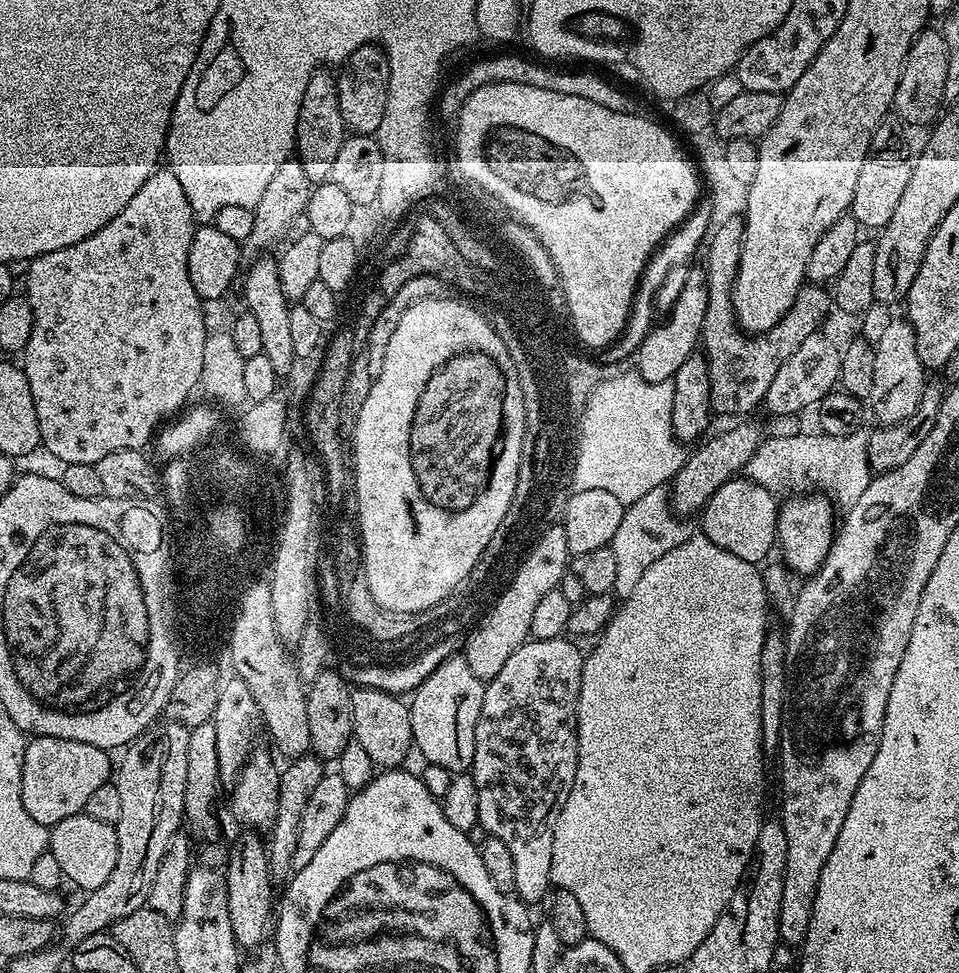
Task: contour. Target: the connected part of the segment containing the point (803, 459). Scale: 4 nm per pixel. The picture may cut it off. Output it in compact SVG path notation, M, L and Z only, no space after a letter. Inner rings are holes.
M861 430L824 443L828 444L816 444L815 438L807 434L788 438L768 436L761 439L758 450L754 450L750 462L746 462L743 475L774 494L780 494L783 488L793 488L796 494L808 494L811 488L821 488L829 492L824 494L837 505L841 504L841 509L850 509L862 498L862 490L866 490L873 478L868 465L868 432Z

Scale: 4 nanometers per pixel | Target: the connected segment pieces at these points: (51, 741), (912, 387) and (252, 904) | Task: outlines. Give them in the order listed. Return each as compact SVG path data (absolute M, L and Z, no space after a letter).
M32 736L25 743L22 758L22 804L26 806L26 814L34 818L34 822L51 826L62 822L62 818L70 818L84 811L90 794L98 790L98 786L107 785L114 776L114 760L109 753L98 746L90 746L86 742L74 742L70 738L54 738L53 736Z
M893 318L876 343L874 343L874 382L870 397L870 412L884 426L901 424L918 406L926 387L926 369L918 358L918 346L912 325L904 318Z
M255 831L244 832L241 840L232 844L232 854L228 868L224 872L224 881L228 891L228 909L230 910L230 926L234 930L234 938L241 949L256 950L269 939L270 929L274 924L274 896L272 900L272 880L274 873L268 863L268 849L265 841Z

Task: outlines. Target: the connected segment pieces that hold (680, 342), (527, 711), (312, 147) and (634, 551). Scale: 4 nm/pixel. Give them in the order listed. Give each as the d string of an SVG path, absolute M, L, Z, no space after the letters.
M693 266L686 276L686 282L675 300L672 309L667 313L667 322L664 327L655 325L639 346L634 362L636 370L644 380L652 384L667 383L685 362L686 358L693 355L701 339L704 318L709 302L709 288L707 276L703 267Z
M529 638L525 644L518 646L514 654L494 674L494 678L487 681L484 685L484 697L482 698L482 710L474 730L474 758L470 775L474 778L474 786L478 786L478 818L480 819L479 827L485 828L483 831L489 836L498 838L498 842L505 843L510 849L510 854L514 857L514 892L525 905L532 906L535 900L543 901L549 895L553 887L552 875L550 874L550 862L554 854L554 826L556 818L560 815L560 808L566 802L570 790L574 786L574 778L578 770L578 738L576 737L576 703L578 694L582 686L582 670L584 669L583 651L579 652L572 644L573 641L568 638L559 640L534 640Z
M318 70L306 82L306 90L302 90L302 102L298 110L296 123L295 159L300 161L302 170L313 182L324 182L331 177L334 158L342 146L346 129L342 122L342 110L338 110L338 90L336 76L328 70Z
M664 486L650 488L646 494L642 494L642 498L631 501L625 507L624 517L621 524L618 525L618 530L610 545L614 550L614 559L618 561L618 575L614 578L614 592L617 597L623 598L634 594L634 586L638 586L638 578L642 578L642 574L646 574L646 570L650 566L654 566L654 562L658 562L658 558L662 558L662 554L670 554L670 550L682 546L688 541L690 535L688 523L687 519L681 518L674 511L670 503L669 489Z

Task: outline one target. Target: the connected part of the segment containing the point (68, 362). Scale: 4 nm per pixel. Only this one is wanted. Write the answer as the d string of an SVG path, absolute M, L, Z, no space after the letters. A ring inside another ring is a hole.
M161 166L154 175L146 178L146 182L142 182L142 190L138 190L138 194L134 194L134 198L130 198L130 202L126 202L126 206L113 220L106 222L102 230L82 238L82 242L74 242L74 246L47 252L30 260L29 272L22 281L22 287L25 288L23 291L30 302L30 310L34 310L34 330L30 330L30 342L26 342L22 353L22 367L26 382L30 382L30 394L34 394L34 410L38 414L43 451L46 450L54 459L61 460L61 465L95 465L102 458L106 458L106 454L114 454L116 450L147 449L162 425L171 421L174 414L179 413L189 403L188 395L192 391L197 391L202 374L204 343L210 329L208 324L204 325L205 305L190 283L188 273L190 242L197 227L198 221L192 215L186 190L182 190L182 185L179 184L178 178L174 178L171 168Z

